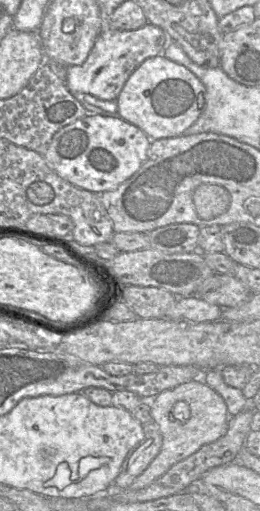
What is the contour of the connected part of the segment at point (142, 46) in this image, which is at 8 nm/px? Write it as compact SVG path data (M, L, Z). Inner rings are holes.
M151 23L137 30L106 29L95 42L87 60L67 69L66 85L71 93L84 93L102 100L117 101L131 74L147 59L158 56L170 45L166 32Z

